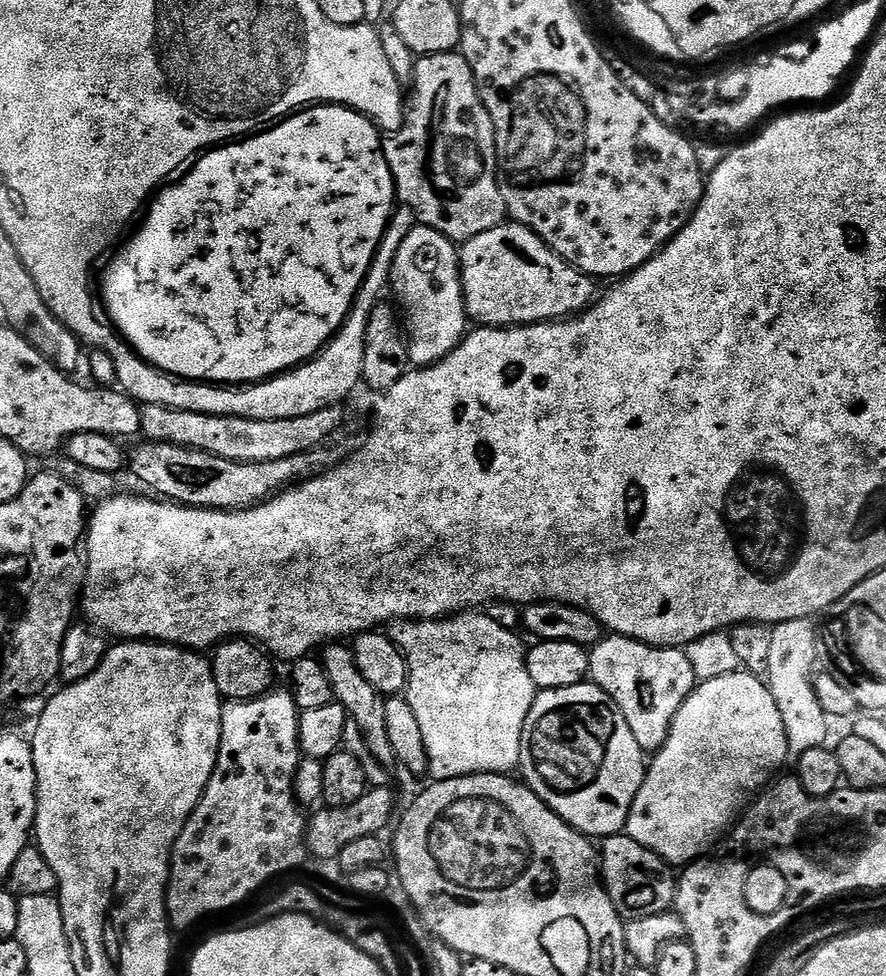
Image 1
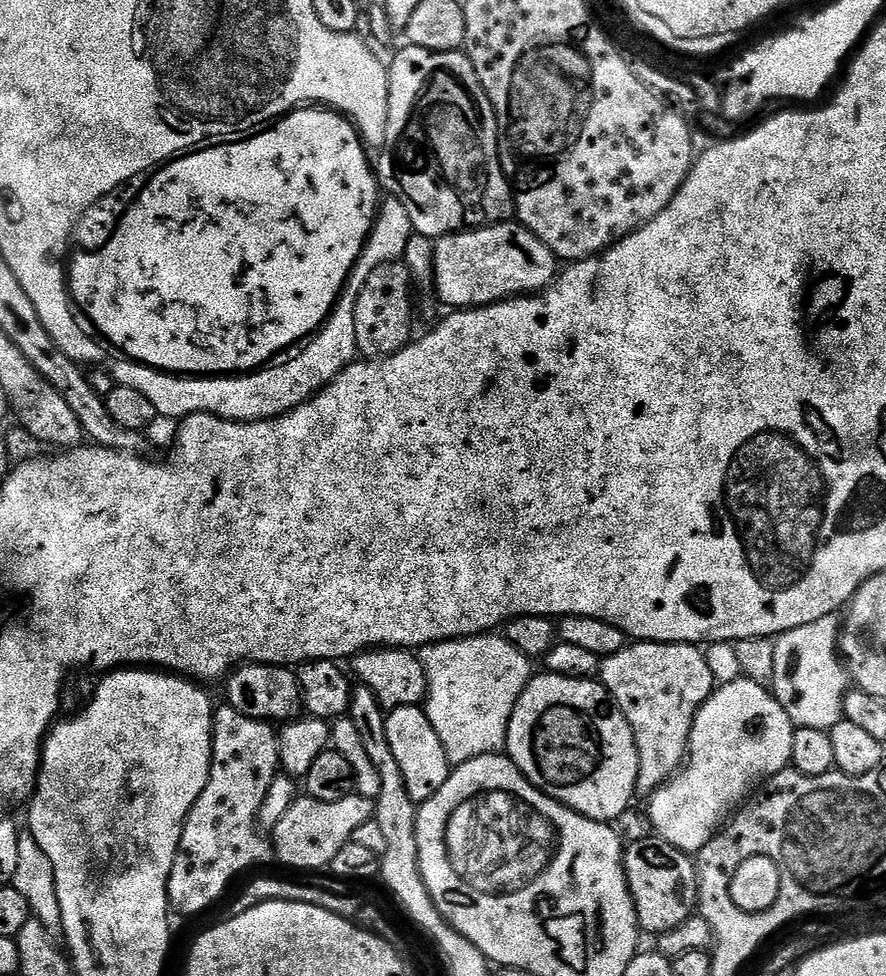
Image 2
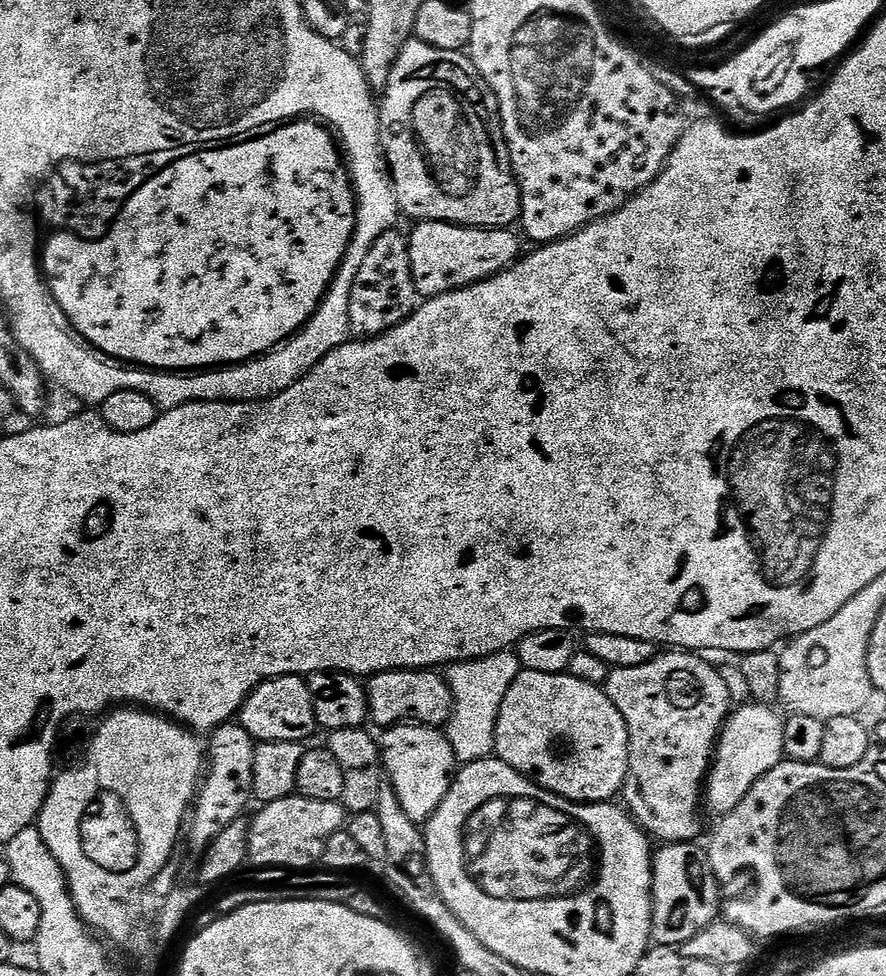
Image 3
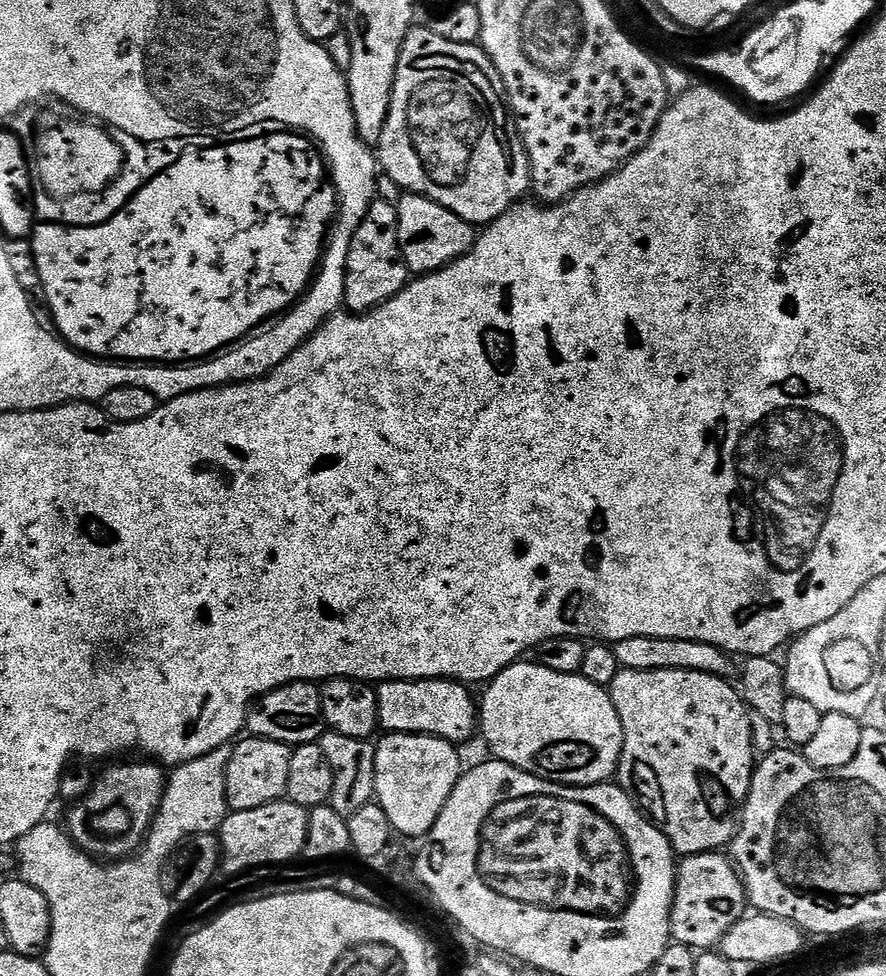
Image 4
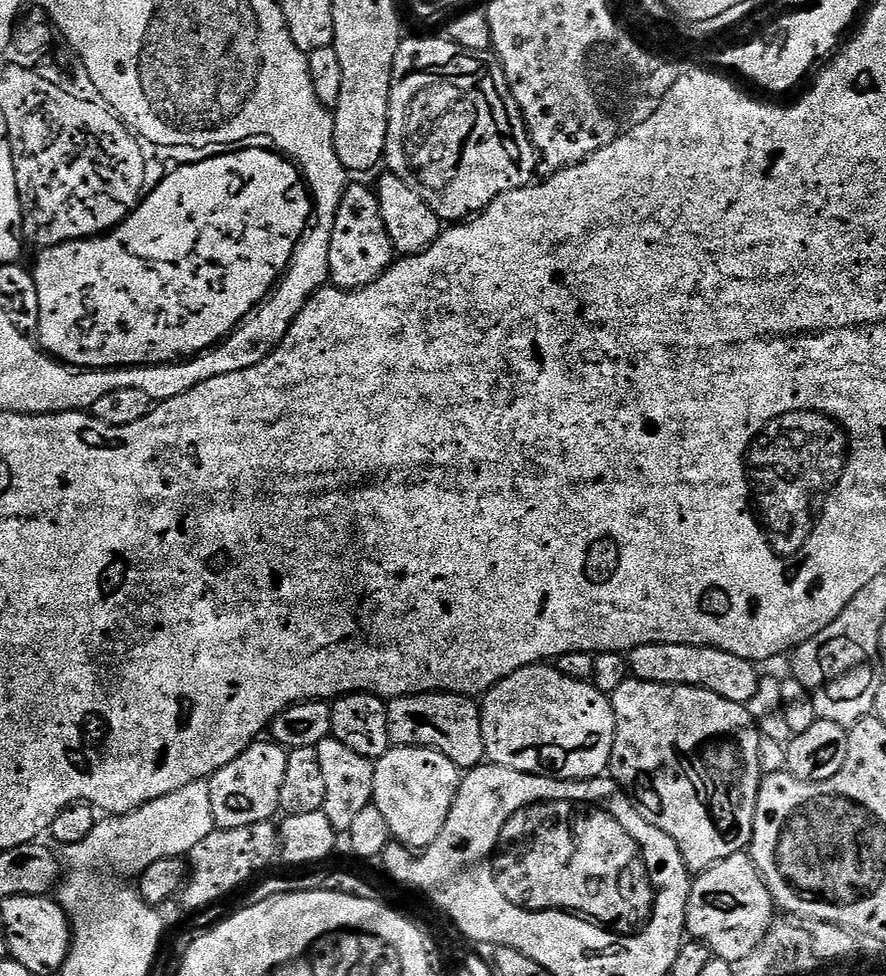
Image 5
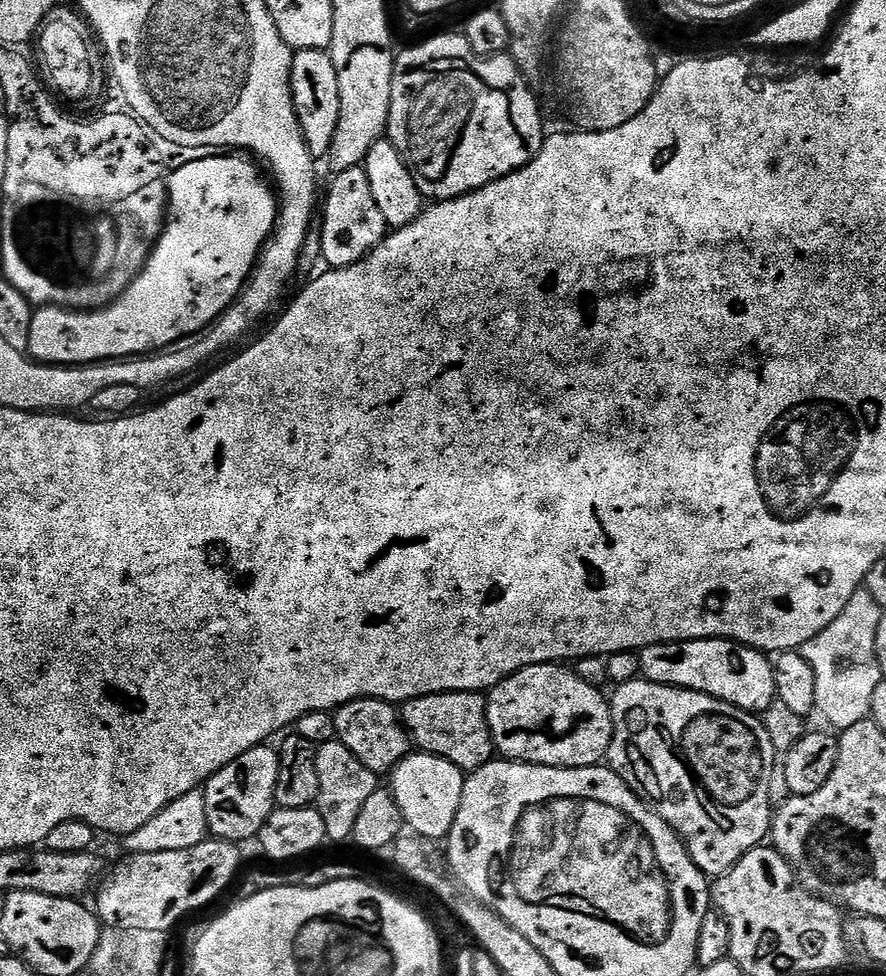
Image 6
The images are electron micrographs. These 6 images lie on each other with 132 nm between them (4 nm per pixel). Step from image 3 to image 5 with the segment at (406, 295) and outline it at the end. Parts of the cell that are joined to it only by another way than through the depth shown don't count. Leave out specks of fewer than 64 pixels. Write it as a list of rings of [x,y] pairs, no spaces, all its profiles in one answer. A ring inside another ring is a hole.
[[[349,183],[346,194],[342,196],[342,206],[338,208],[338,218],[334,220],[334,234],[332,235],[332,249],[330,250],[330,270],[328,275],[331,283],[338,288],[364,288],[372,284],[394,262],[394,249],[388,231],[382,218],[380,203],[375,191],[364,184]]]

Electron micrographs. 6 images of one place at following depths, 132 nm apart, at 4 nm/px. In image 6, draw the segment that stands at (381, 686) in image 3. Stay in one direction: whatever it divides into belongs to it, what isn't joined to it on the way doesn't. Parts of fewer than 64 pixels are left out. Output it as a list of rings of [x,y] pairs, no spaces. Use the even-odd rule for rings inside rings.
[[[435,692],[403,701],[402,719],[417,749],[454,762],[471,774],[494,756],[486,700],[478,692]]]

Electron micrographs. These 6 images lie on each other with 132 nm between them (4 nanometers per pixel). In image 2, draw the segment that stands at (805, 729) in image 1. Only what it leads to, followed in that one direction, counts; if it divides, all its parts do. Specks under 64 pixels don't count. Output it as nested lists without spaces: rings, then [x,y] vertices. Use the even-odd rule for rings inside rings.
[[[833,614],[818,618],[818,622],[810,622],[810,626],[798,626],[798,630],[790,630],[775,637],[774,678],[770,691],[782,706],[782,710],[786,710],[796,728],[827,730],[844,719],[844,696],[850,690],[850,677],[838,651],[841,631],[841,617]]]

